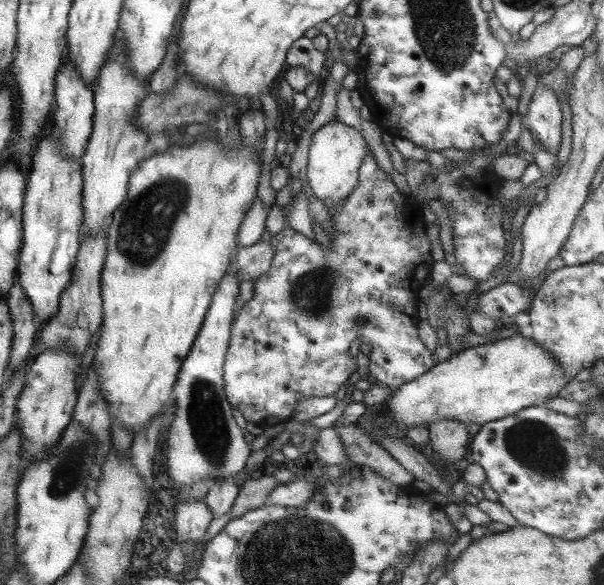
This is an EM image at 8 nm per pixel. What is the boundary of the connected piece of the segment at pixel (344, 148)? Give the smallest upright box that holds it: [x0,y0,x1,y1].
[305,122,372,208]

